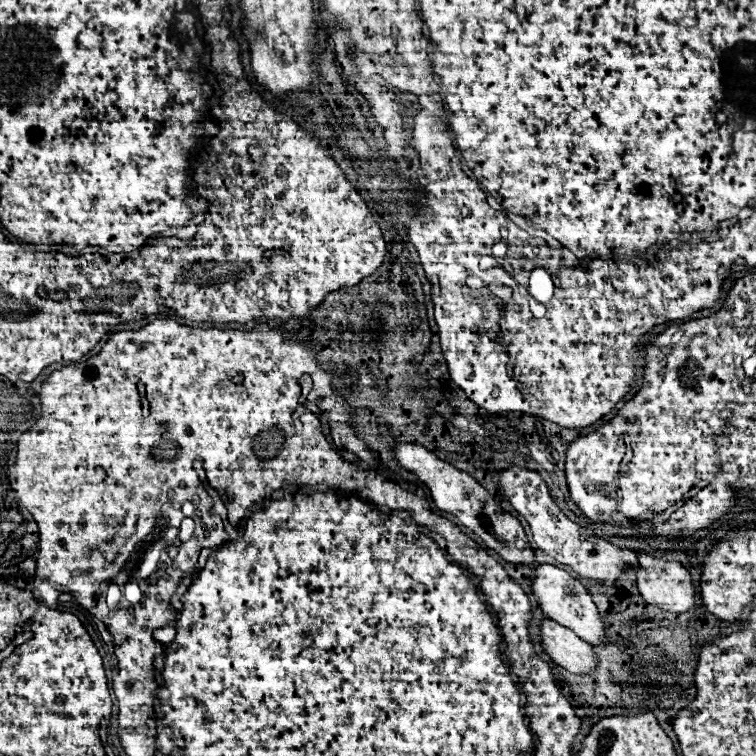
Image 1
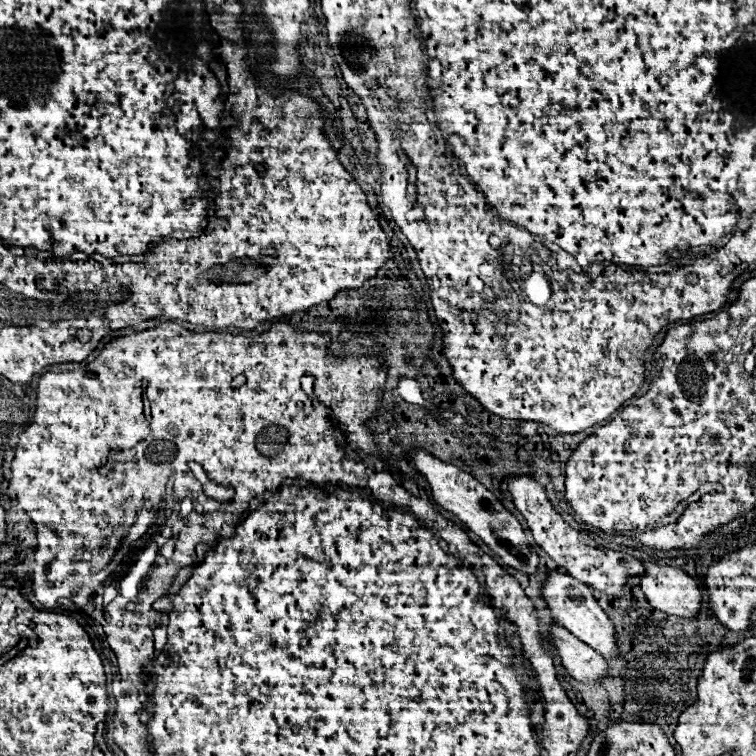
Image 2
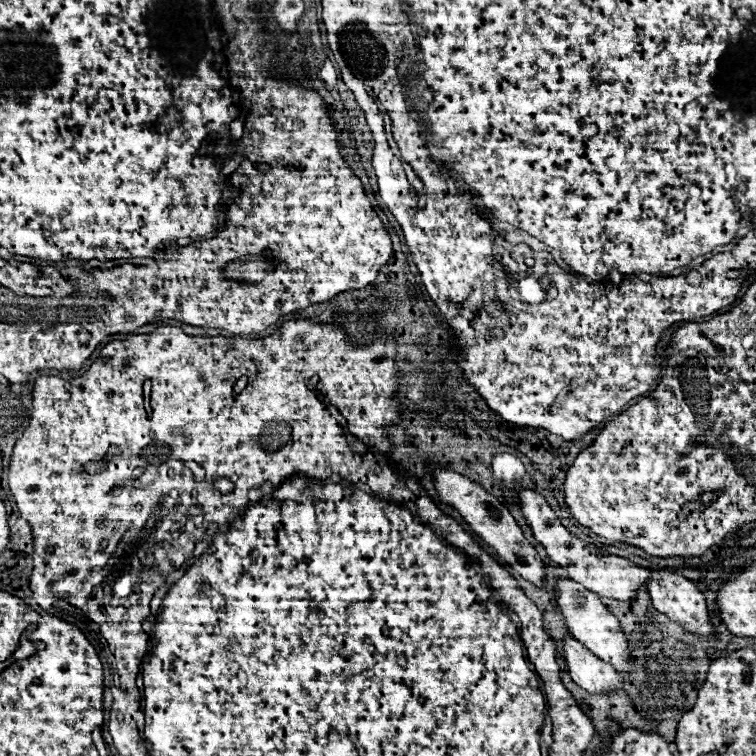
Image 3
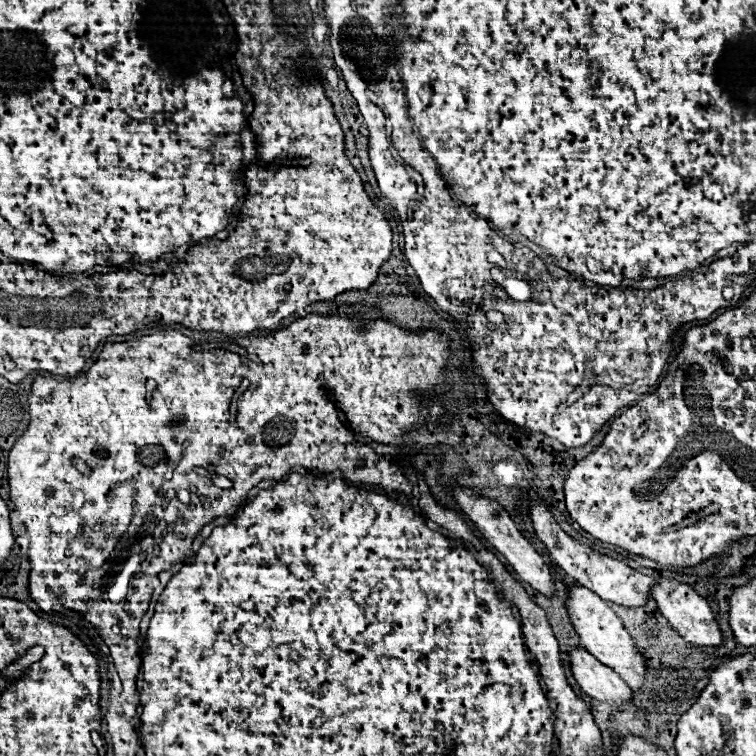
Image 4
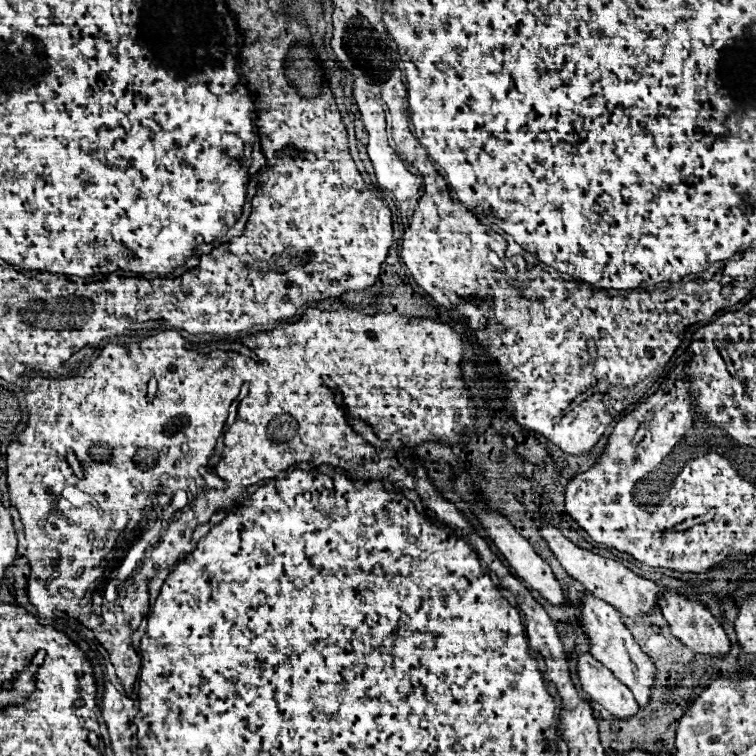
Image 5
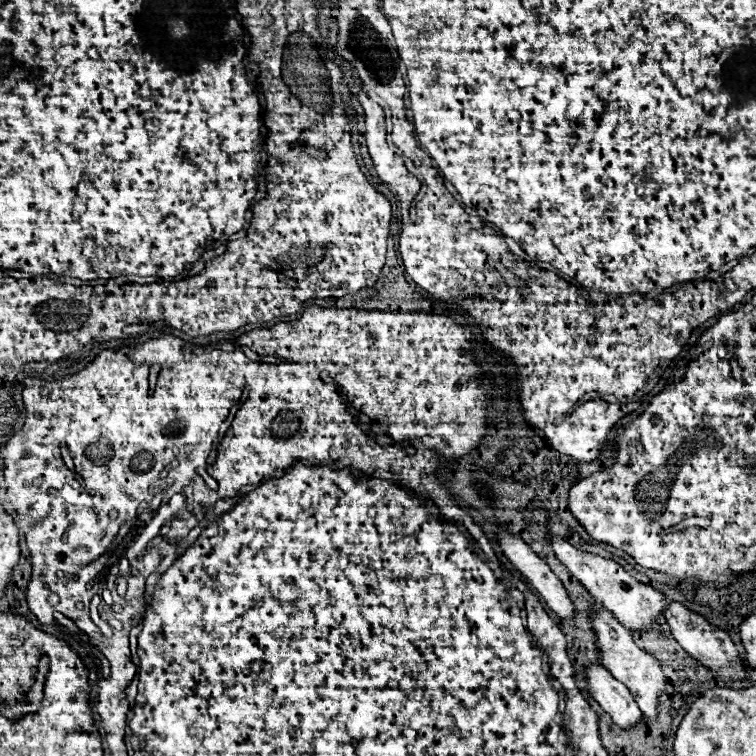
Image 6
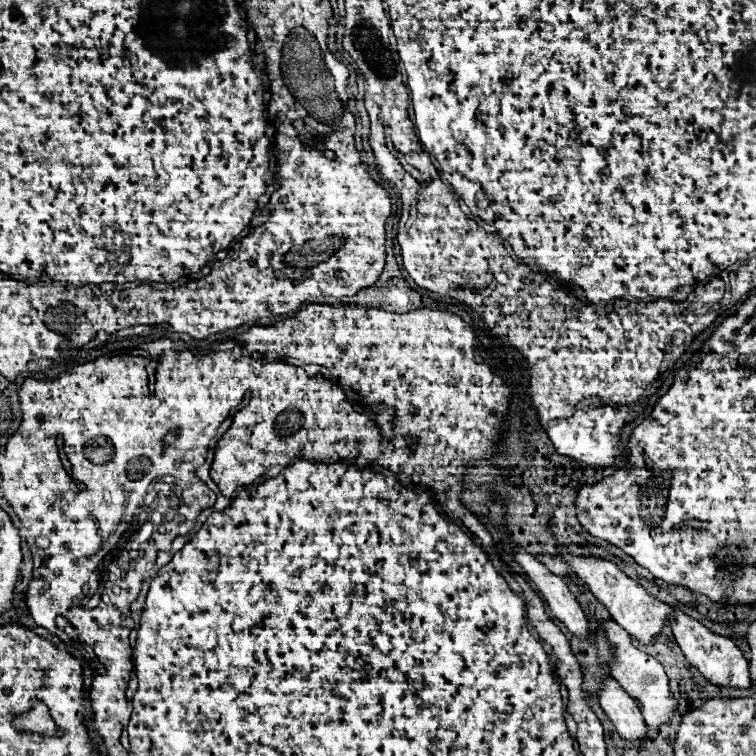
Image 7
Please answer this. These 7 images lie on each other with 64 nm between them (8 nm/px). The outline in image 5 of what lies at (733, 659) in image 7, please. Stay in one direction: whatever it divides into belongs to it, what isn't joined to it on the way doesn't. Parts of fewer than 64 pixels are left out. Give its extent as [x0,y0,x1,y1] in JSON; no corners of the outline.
[658,592,730,656]

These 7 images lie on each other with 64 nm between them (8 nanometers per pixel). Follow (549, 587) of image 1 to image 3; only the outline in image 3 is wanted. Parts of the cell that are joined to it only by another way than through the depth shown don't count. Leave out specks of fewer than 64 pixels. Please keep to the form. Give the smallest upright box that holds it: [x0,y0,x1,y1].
[554,578,632,672]

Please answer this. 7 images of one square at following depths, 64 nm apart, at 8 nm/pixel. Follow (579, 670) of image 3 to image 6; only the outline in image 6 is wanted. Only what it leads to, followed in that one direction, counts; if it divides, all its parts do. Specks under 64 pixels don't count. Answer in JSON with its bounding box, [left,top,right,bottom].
[584,664,642,728]

